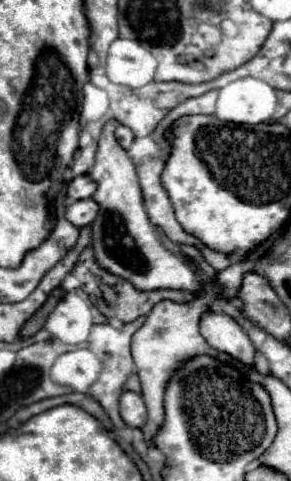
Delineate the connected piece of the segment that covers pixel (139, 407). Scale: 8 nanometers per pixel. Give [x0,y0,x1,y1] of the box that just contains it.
[120,391,146,429]

